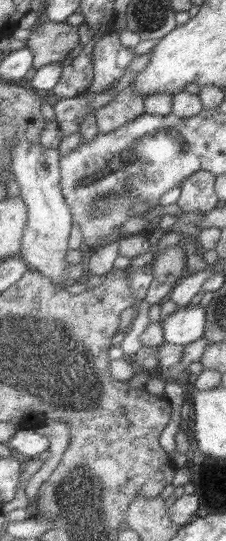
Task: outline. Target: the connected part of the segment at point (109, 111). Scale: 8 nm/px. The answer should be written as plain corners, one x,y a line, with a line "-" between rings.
126,87
98,108
98,131
101,134
113,132
143,114
143,98

